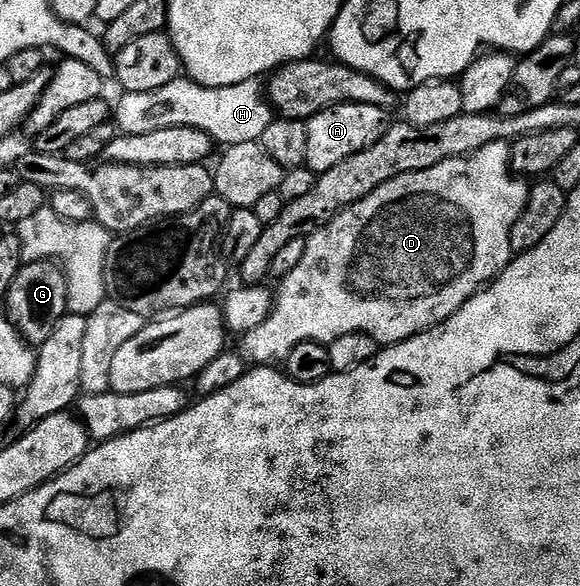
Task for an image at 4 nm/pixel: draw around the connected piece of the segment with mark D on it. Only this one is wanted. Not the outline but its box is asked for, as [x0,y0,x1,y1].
[242,141,528,365]

